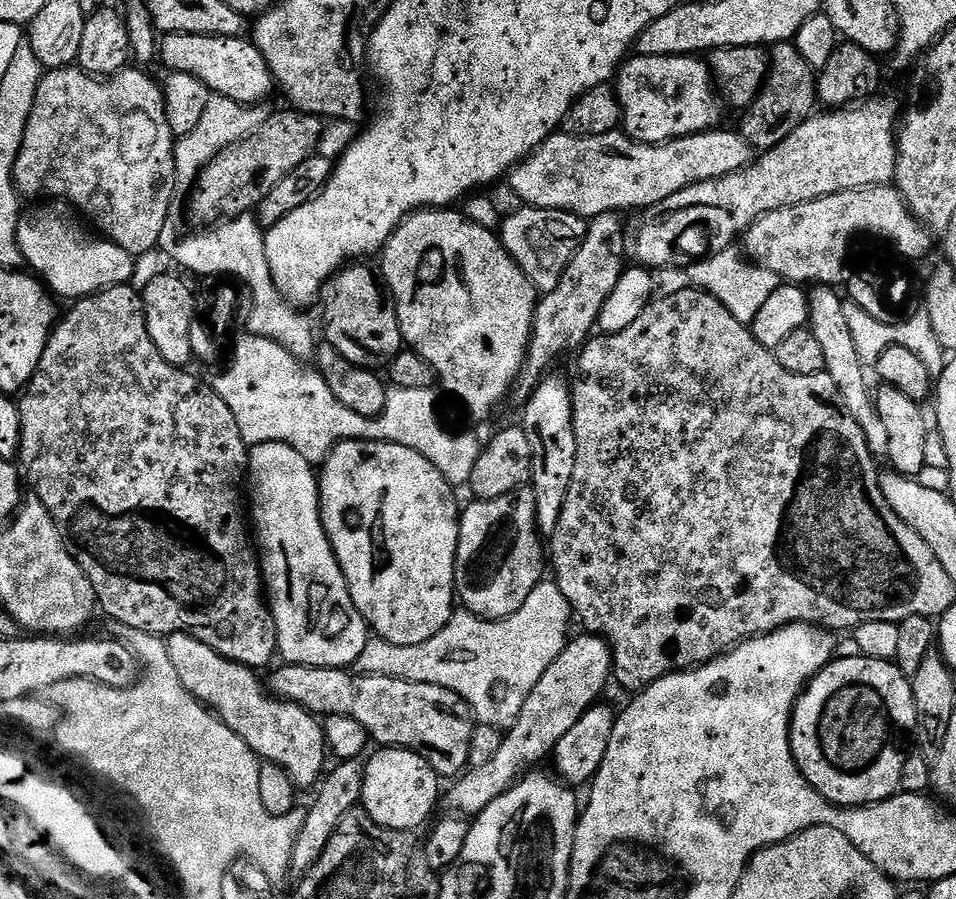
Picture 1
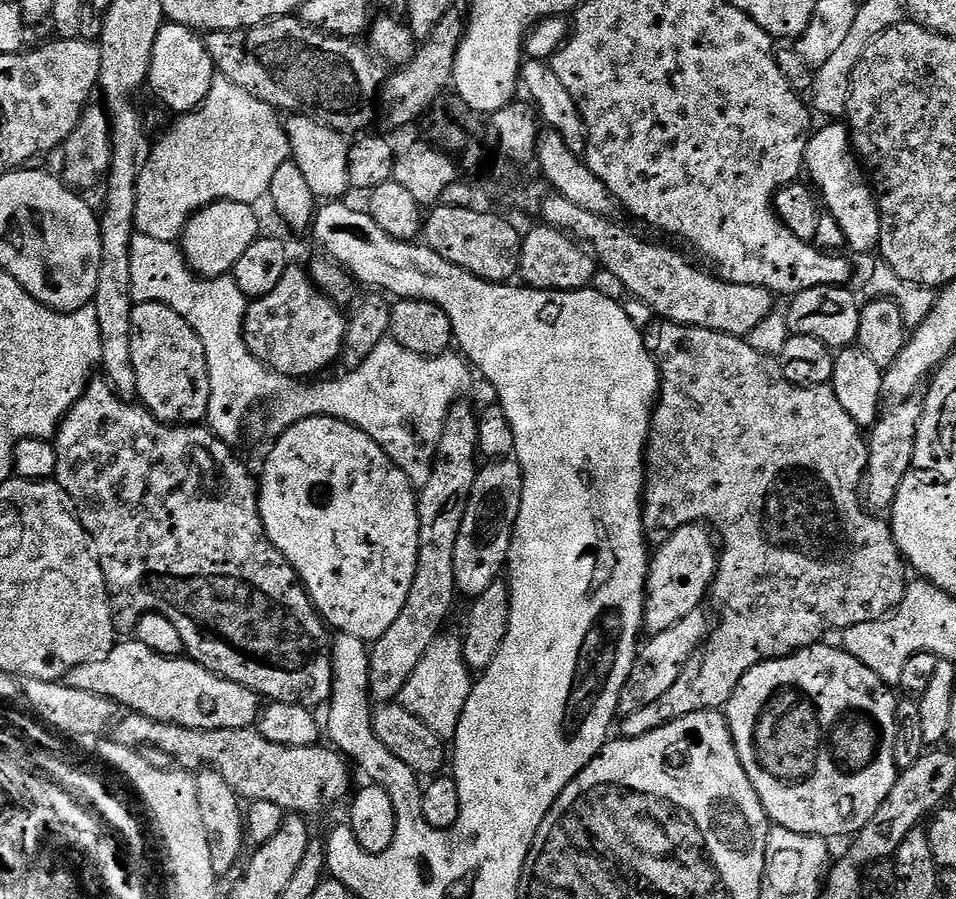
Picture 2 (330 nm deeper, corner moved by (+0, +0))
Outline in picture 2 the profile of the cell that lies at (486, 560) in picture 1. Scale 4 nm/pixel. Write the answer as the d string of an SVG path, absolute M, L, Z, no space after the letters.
M505 458L485 463L476 473L474 490L470 494L470 502L466 506L466 518L462 518L462 530L458 534L458 546L454 550L454 578L457 593L474 598L486 590L495 580L501 579L508 563L508 551L512 545L512 535L516 529L516 519L522 506L522 490L524 475L515 459Z

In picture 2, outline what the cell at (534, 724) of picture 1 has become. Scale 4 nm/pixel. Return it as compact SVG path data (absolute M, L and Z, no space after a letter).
M687 524L674 534L670 534L666 543L659 545L650 556L648 587L644 597L643 631L648 636L657 636L662 630L670 630L674 622L682 622L682 618L697 612L701 607L700 603L709 595L719 561L717 537L705 525Z

